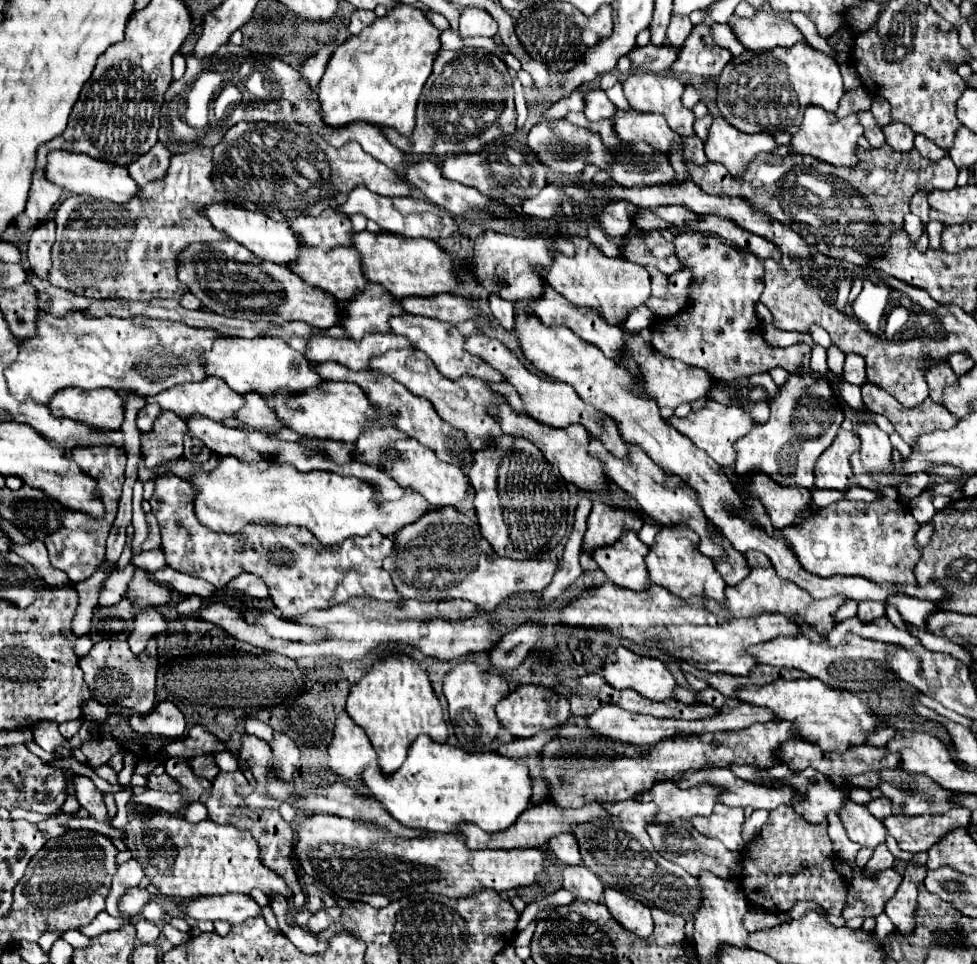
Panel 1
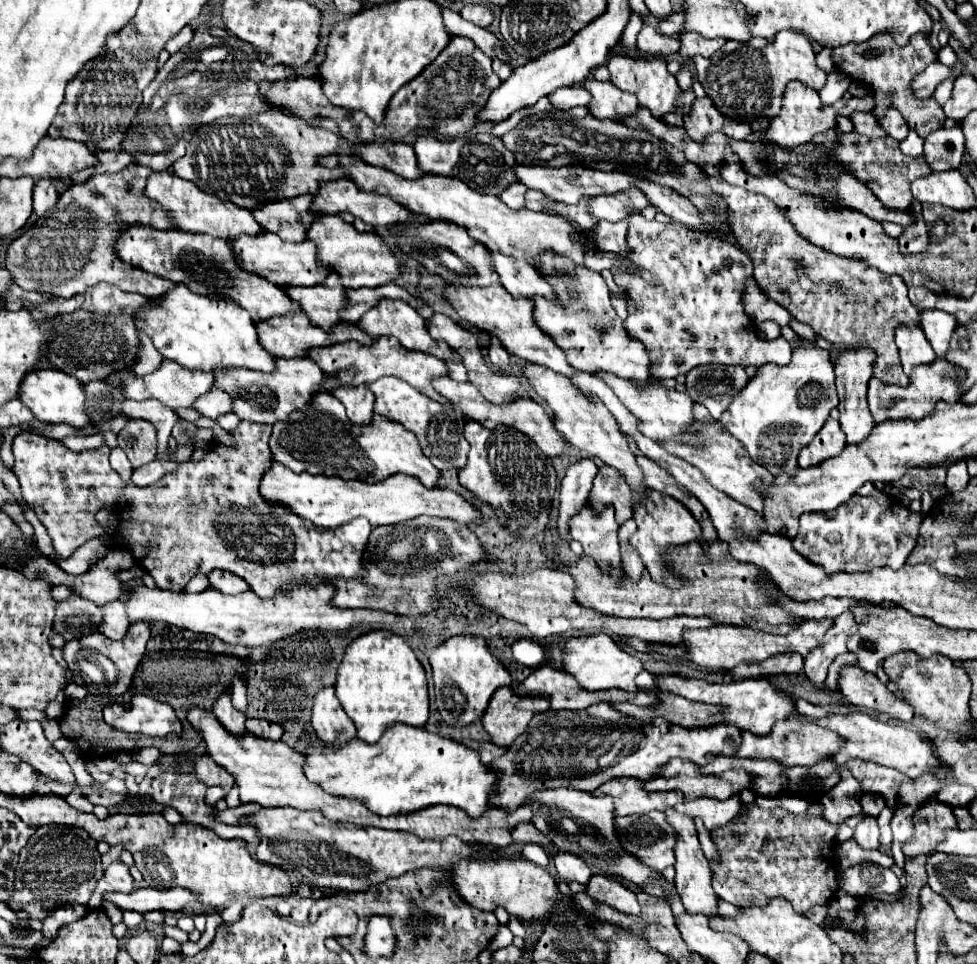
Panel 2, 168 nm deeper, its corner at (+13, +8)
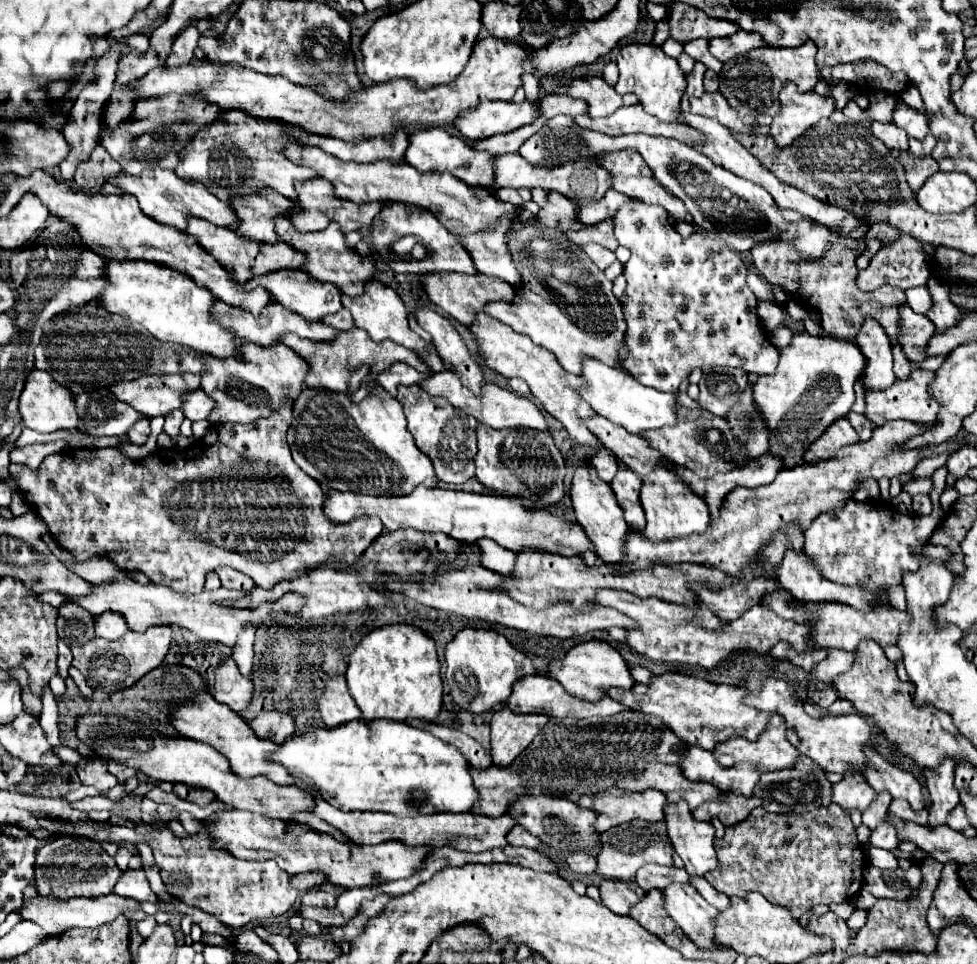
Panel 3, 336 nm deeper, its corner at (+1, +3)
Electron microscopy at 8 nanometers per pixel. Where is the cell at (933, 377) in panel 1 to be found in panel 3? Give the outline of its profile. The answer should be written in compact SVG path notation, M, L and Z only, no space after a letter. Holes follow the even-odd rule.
M903 306L899 308L899 326L903 352L915 368L921 368L921 364L929 358L927 344L935 334L935 324L931 324L927 316L913 312L909 306Z

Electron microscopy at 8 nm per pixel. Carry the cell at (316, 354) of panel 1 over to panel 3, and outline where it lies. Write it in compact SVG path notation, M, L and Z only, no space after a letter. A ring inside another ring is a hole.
M219 300L219 304L215 304L215 316L219 316L219 324L223 324L227 328L235 328L235 336L241 336L247 342L253 342L253 344L259 344L259 346L275 346L275 344L281 344L283 342L283 336L289 334L289 332L295 332L301 338L315 340L315 342L333 342L341 334L341 330L337 330L337 328L333 328L331 324L325 324L325 322L307 324L301 316L295 316L295 312L287 312L287 308L283 308L277 302L273 302L271 308L263 308L263 312L259 316L253 316L251 312L247 312L243 308L227 306L225 302Z

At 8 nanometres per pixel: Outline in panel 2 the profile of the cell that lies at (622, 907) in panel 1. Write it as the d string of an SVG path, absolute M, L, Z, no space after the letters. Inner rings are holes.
M593 875L587 883L587 895L591 895L595 901L607 903L627 915L639 915L637 895L633 891L629 891L625 885L621 885L619 881L613 881L609 877Z

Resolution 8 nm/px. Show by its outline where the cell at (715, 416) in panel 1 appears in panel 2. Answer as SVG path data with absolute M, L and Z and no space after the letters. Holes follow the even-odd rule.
M603 371L595 373L597 377L601 377L613 391L615 395L621 399L621 403L639 419L639 431L643 431L645 437L651 437L655 441L663 441L663 439L675 439L675 441L685 441L693 447L701 447L699 437L693 435L691 423L693 423L693 401L687 393L679 393L675 389L665 389L659 383L651 383L651 387L647 387L647 391L635 391L635 385L627 383L627 379L619 379L617 375L603 375Z

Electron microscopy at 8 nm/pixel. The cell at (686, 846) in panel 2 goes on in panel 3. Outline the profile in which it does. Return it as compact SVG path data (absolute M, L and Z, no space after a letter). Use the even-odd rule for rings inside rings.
M683 800L665 806L665 822L669 840L673 842L675 852L681 856L685 870L691 876L703 876L717 868L713 824L693 820L691 810Z

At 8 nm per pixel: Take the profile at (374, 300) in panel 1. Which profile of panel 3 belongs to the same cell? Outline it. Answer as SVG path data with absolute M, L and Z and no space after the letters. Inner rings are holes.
M273 272L271 276L257 276L255 280L245 282L245 288L255 288L255 286L267 288L279 304L283 304L291 312L301 314L311 324L323 320L327 314L335 314L341 310L339 288L329 282L317 282L317 280L309 278L305 272Z

